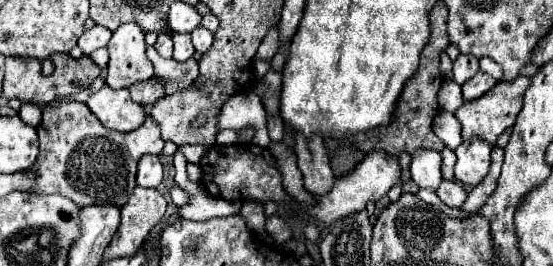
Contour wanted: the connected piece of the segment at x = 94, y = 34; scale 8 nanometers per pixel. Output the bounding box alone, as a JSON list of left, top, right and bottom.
[78,25,112,55]

